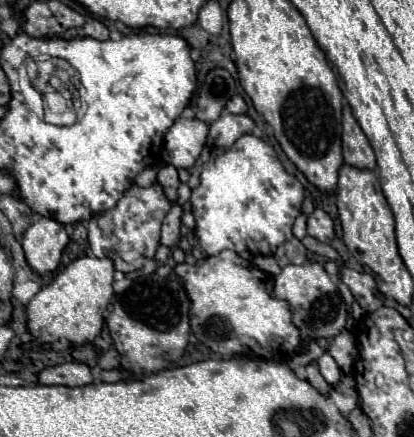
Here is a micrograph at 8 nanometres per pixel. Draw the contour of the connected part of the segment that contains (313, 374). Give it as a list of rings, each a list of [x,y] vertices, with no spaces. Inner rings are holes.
[[[311,360],[311,362],[305,366],[305,370],[307,370],[307,380],[309,380],[319,392],[327,394],[327,382],[325,382],[325,378],[321,376],[321,372],[319,372],[319,368],[317,368],[317,360]]]

